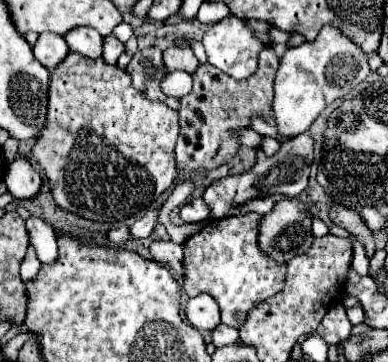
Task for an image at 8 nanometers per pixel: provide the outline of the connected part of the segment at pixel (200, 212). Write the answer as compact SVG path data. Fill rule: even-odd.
M193 198L181 206L181 220L185 224L205 222L209 218L209 206L201 198Z

